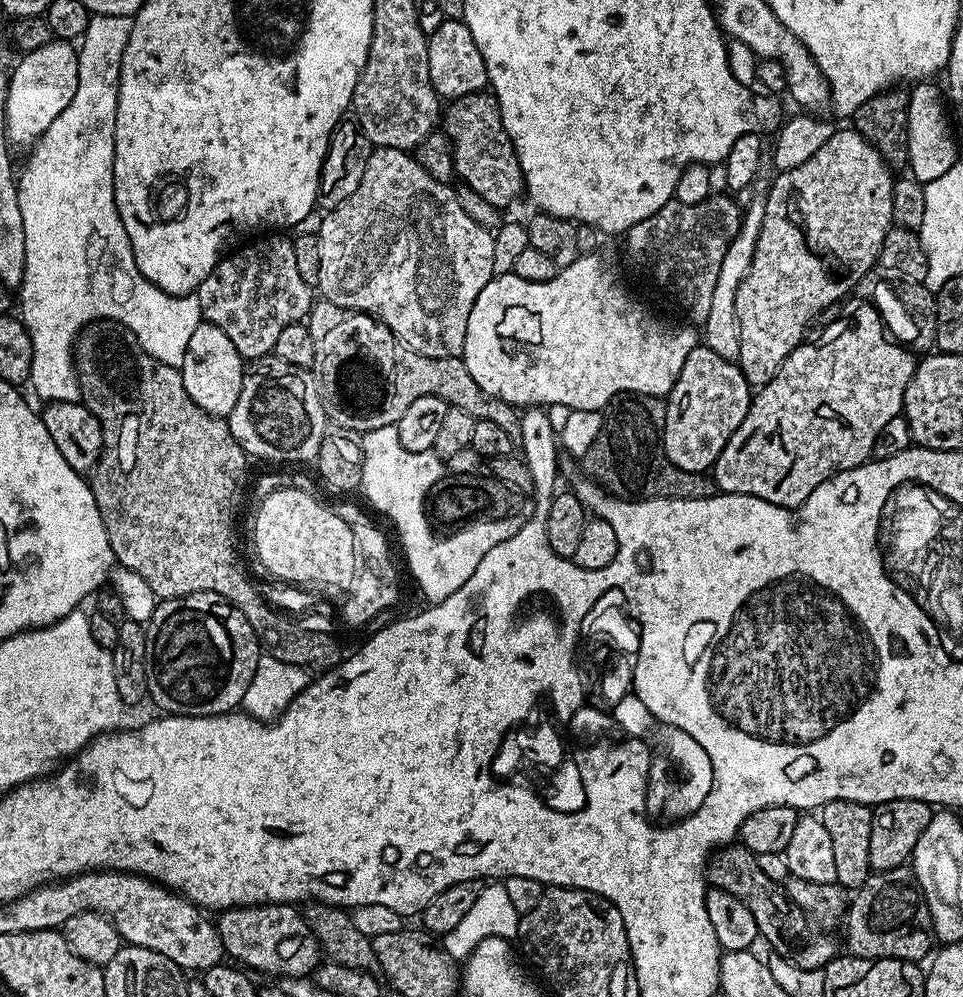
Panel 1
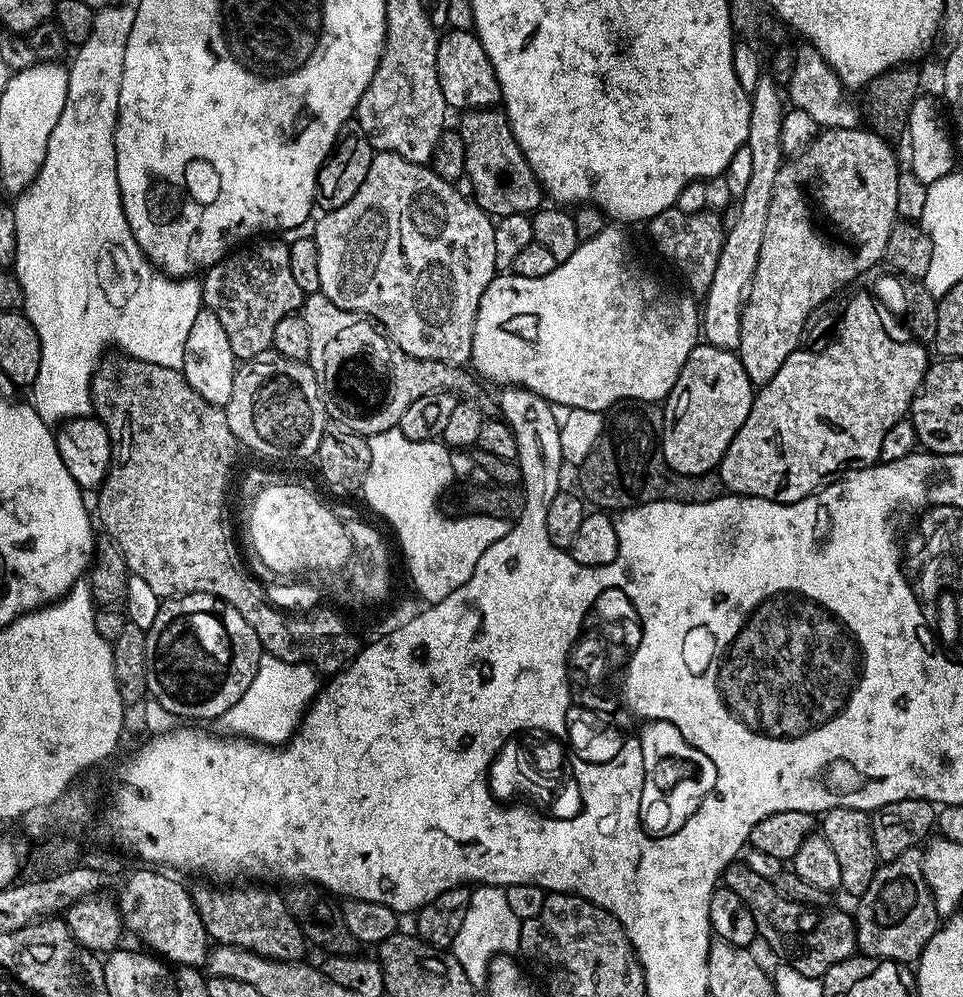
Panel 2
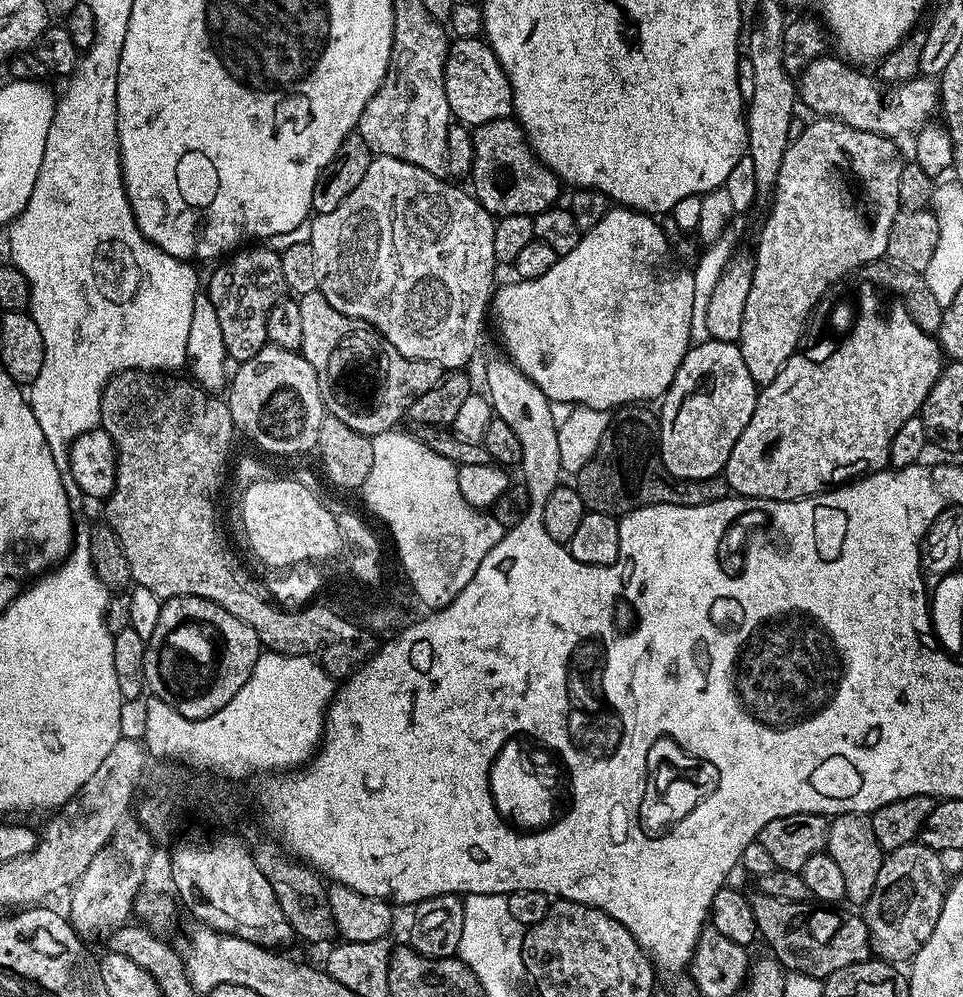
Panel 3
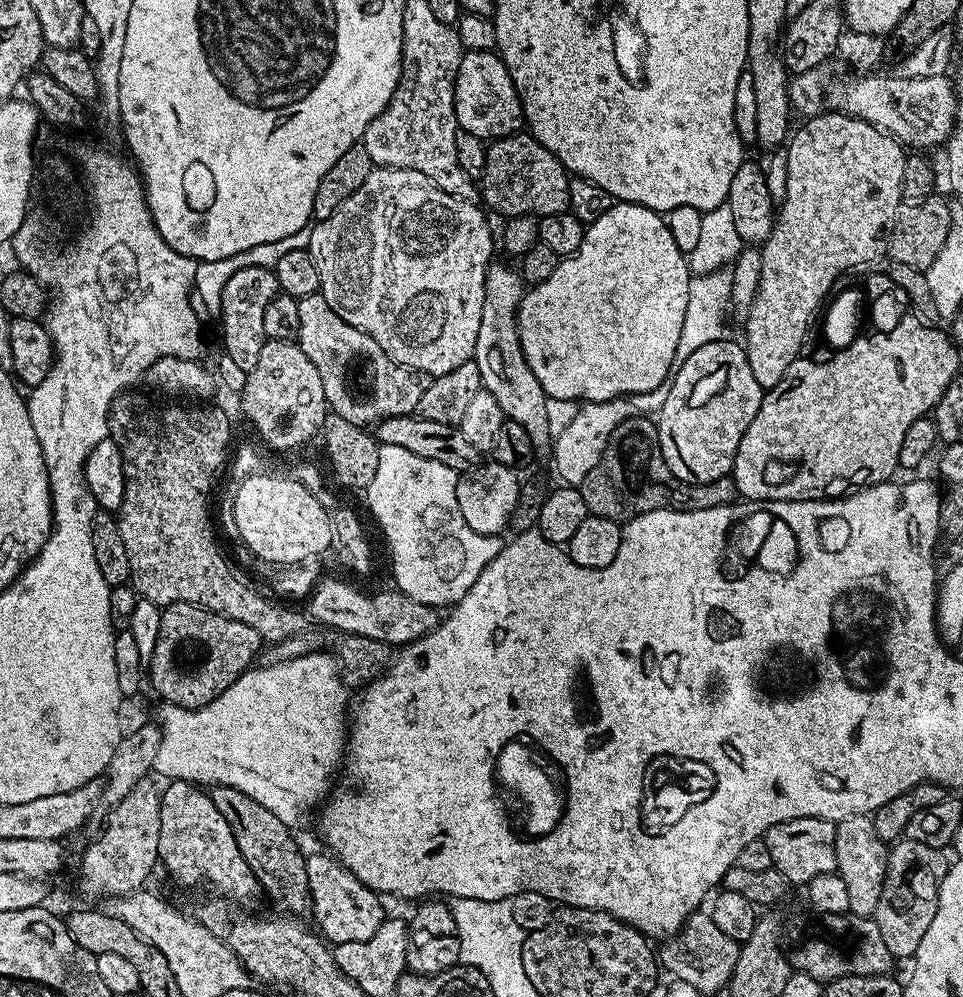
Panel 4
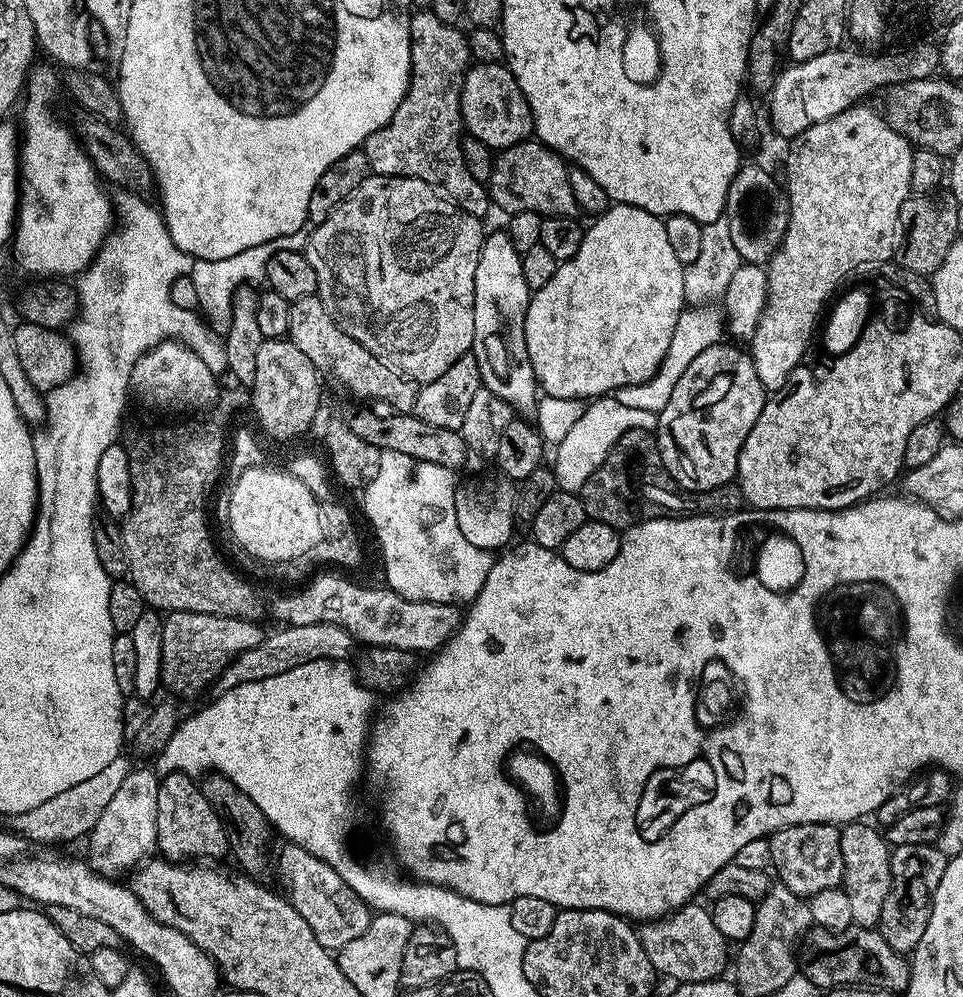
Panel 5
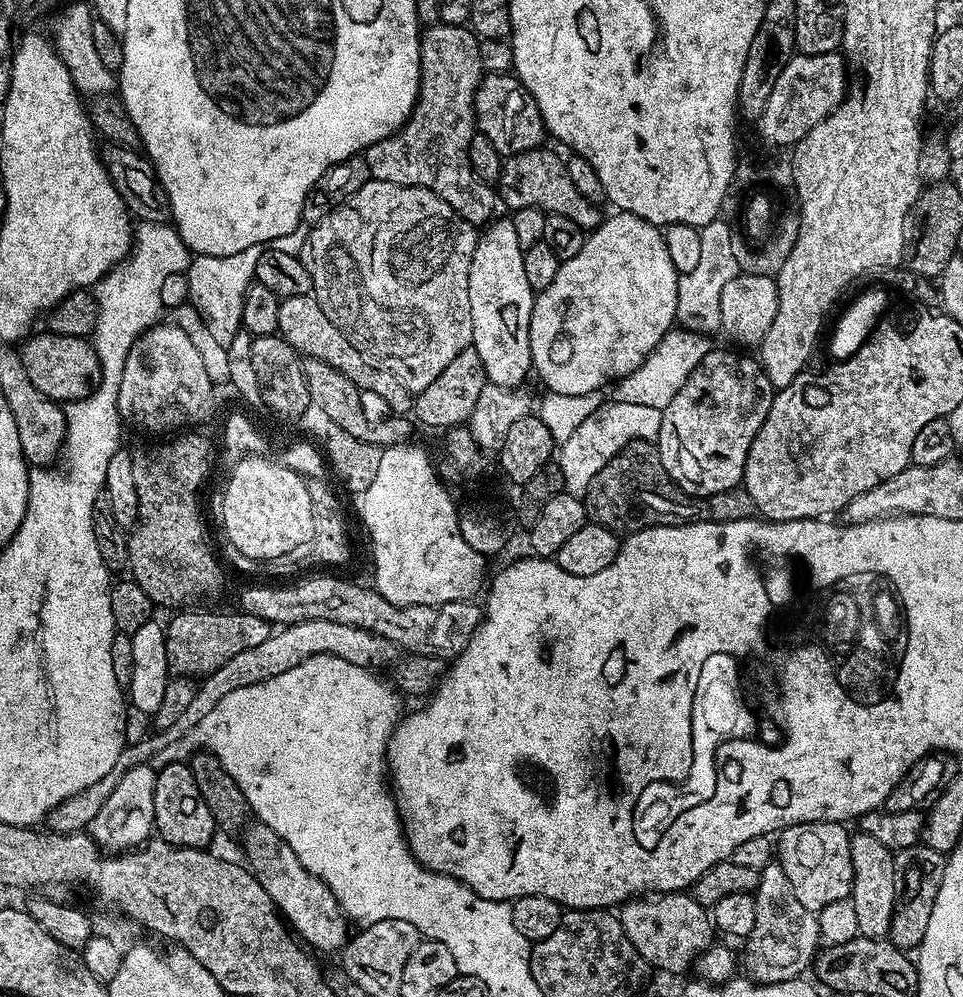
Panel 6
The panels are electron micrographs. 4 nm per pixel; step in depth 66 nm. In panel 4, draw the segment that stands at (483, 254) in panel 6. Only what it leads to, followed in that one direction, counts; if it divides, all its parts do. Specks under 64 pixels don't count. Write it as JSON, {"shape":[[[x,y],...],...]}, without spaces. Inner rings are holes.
{"shape":[[[498,262],[489,264],[484,282],[482,323],[478,325],[478,342],[476,343],[474,359],[480,371],[481,385],[487,392],[494,394],[494,399],[498,401],[498,406],[502,406],[505,417],[518,422],[518,426],[522,426],[522,430],[526,430],[533,449],[540,450],[540,448],[544,447],[547,449],[553,443],[554,438],[550,434],[550,422],[546,415],[548,395],[542,390],[538,378],[534,378],[534,370],[530,370],[530,366],[522,354],[520,331],[516,326],[516,313],[520,311],[520,302],[524,299],[525,291],[526,285],[521,280],[520,273],[515,267],[507,268],[506,265],[498,264]]]}

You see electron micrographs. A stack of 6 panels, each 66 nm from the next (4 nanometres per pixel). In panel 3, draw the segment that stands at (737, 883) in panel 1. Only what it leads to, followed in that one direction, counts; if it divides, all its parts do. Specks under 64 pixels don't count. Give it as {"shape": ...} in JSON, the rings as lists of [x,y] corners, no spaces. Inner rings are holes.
{"shape":[[[753,891],[750,899],[754,910],[754,922],[759,939],[769,944],[771,955],[780,961],[789,973],[801,972],[807,976],[827,978],[846,966],[861,964],[869,959],[872,943],[863,915],[839,912],[836,906],[816,906],[813,912],[796,920],[797,905],[778,898],[770,898],[765,892]]]}

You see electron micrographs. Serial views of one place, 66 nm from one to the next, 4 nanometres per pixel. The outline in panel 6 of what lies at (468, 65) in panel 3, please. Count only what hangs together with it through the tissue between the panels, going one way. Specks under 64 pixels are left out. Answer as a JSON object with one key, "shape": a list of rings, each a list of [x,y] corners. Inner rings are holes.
{"shape":[[[502,72],[485,75],[476,91],[474,110],[477,133],[490,138],[490,142],[494,142],[494,150],[498,150],[505,158],[522,154],[526,150],[534,150],[545,143],[542,114],[515,75]]]}

